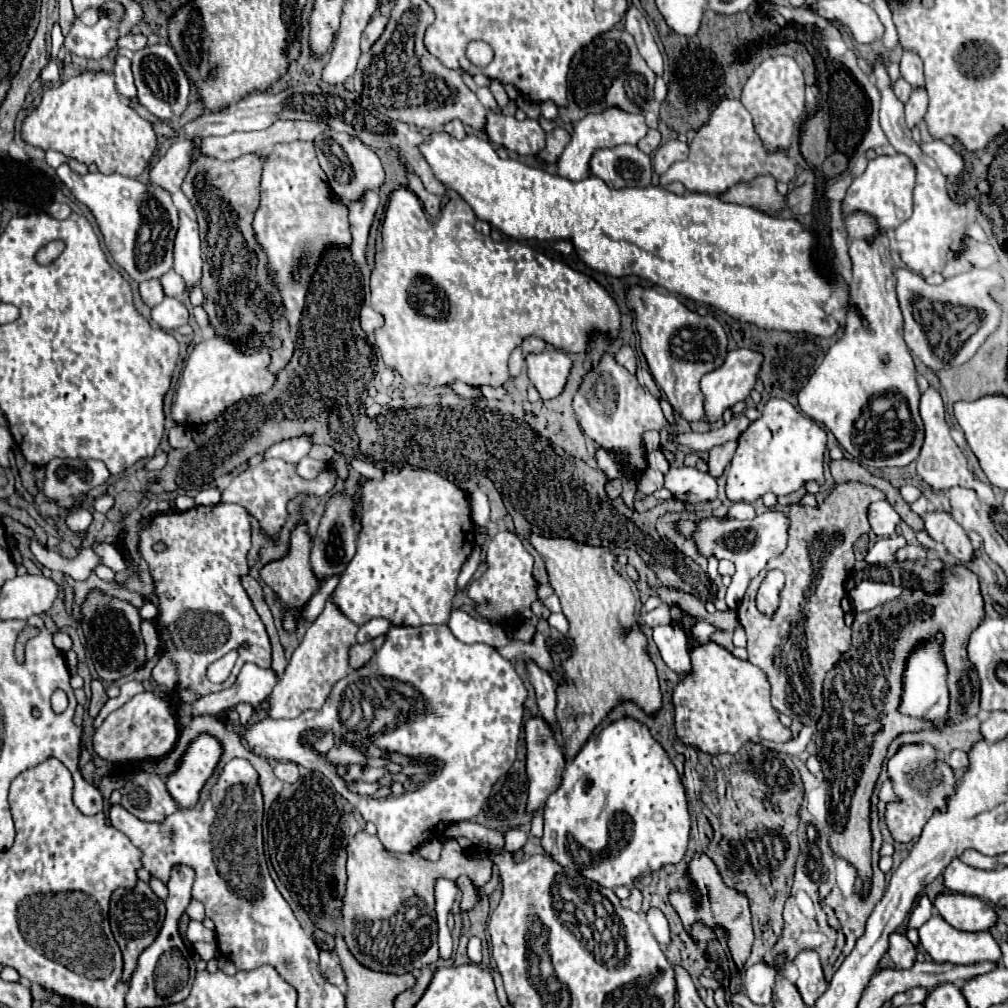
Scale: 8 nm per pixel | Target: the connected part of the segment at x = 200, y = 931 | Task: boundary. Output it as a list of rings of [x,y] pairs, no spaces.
[[[191,920],[189,928],[187,928],[187,938],[189,938],[189,942],[199,942],[199,940],[203,940],[203,942],[215,944],[215,934],[213,934],[213,930],[205,928],[201,922],[195,922],[195,920]]]

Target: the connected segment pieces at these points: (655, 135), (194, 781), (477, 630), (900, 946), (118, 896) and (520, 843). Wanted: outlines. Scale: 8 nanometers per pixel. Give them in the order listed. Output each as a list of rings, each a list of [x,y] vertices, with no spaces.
[[[649,130],[647,136],[645,136],[643,140],[639,140],[637,148],[643,150],[645,154],[653,154],[659,144],[661,144],[661,134],[659,134],[659,130]]]
[[[199,736],[183,754],[181,766],[167,778],[167,790],[173,794],[173,798],[179,802],[179,806],[189,808],[197,804],[199,790],[211,776],[213,768],[217,766],[221,758],[221,744],[209,736]]]
[[[453,609],[447,626],[451,628],[451,632],[467,644],[489,644],[493,648],[497,646],[505,646],[505,642],[509,642],[509,630],[501,624],[493,624],[487,620],[479,620],[473,618],[460,609]]]
[[[893,934],[893,938],[889,938],[889,956],[897,968],[907,970],[913,968],[917,950],[913,948],[913,944],[907,940],[905,934]]]
[[[139,880],[133,890],[119,888],[119,890],[113,892],[111,910],[109,910],[109,922],[111,922],[113,936],[115,936],[115,940],[119,944],[121,952],[123,952],[123,960],[125,960],[125,968],[123,968],[123,976],[121,976],[123,982],[131,980],[131,974],[133,974],[133,970],[137,966],[139,954],[153,944],[153,940],[157,938],[157,934],[159,934],[159,930],[163,926],[163,920],[165,920],[165,904],[163,904],[163,900],[159,900],[159,906],[157,906],[155,892],[143,880]]]
[[[510,829],[505,835],[504,849],[510,853],[515,852],[525,845],[526,840],[527,835],[523,831]]]

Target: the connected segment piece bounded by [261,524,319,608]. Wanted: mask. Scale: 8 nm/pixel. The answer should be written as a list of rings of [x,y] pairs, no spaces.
[[[301,524],[291,536],[289,556],[279,562],[271,562],[261,572],[267,586],[271,586],[285,604],[295,608],[301,606],[313,590],[319,590],[319,582],[309,566],[309,548],[311,540],[305,524]]]

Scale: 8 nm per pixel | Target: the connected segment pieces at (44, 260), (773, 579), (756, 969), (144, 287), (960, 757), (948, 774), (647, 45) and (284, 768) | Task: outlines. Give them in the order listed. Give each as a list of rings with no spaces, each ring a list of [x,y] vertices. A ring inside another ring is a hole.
[[[49,242],[37,252],[36,261],[41,265],[50,264],[63,252],[63,248],[65,248],[63,242]]]
[[[769,570],[763,578],[759,592],[757,592],[757,608],[765,616],[773,616],[779,608],[781,590],[785,586],[785,576],[781,570]]]
[[[777,954],[773,964],[759,962],[745,970],[743,988],[745,988],[747,996],[751,998],[751,1002],[761,1004],[761,1006],[771,1002],[771,990],[773,990],[773,984],[777,980],[783,964],[785,964],[785,954]]]
[[[159,280],[141,282],[141,284],[139,284],[139,294],[141,294],[141,300],[143,300],[149,308],[157,306],[157,302],[161,302],[161,298],[165,298]]]
[[[953,750],[947,758],[947,764],[953,768],[953,770],[965,770],[965,766],[969,766],[969,760],[965,758],[965,752],[963,750]]]
[[[905,744],[887,764],[889,776],[893,780],[895,794],[901,798],[897,804],[887,806],[887,826],[895,838],[895,842],[907,844],[919,838],[923,824],[929,820],[933,810],[941,810],[941,802],[945,802],[945,794],[953,790],[955,776],[953,770],[943,762],[937,760],[937,750],[929,744]]]
[[[631,6],[625,14],[625,30],[635,38],[635,44],[639,48],[639,54],[649,64],[649,68],[655,74],[663,74],[663,58],[659,54],[659,48],[653,40],[653,34],[649,30],[649,24],[645,16],[639,12],[639,8]]]
[[[277,762],[275,776],[283,782],[297,782],[299,780],[299,766],[293,762]]]

